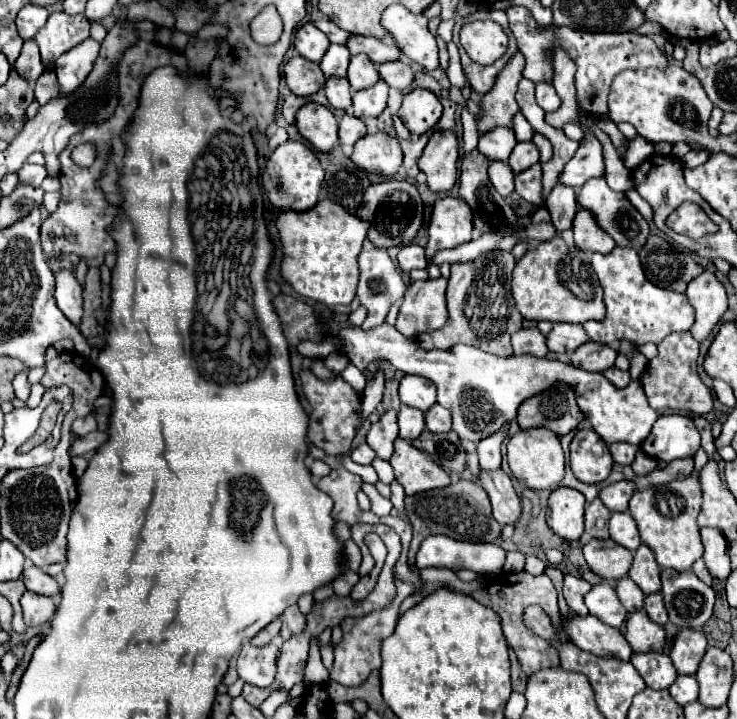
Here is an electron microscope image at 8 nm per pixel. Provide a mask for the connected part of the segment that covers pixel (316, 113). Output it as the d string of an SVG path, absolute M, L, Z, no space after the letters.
M305 103L297 111L297 129L319 151L331 151L337 141L337 121L333 113L319 103Z

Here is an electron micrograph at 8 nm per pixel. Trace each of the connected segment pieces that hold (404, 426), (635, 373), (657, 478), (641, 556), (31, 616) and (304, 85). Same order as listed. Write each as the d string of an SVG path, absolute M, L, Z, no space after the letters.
M401 405L397 419L399 419L399 437L403 437L405 441L413 441L425 431L425 417L423 411L419 409Z
M641 353L635 355L635 357L631 359L631 369L629 369L631 377L633 377L633 379L639 379L641 373L645 371L645 367L647 367L647 359L645 359Z
M685 457L685 459L677 459L677 461L671 461L665 469L655 469L653 473L645 475L645 477L637 477L637 487L643 489L647 487L649 483L653 485L665 485L665 483L671 483L671 481L677 481L677 479L685 479L693 473L693 457Z
M639 545L639 549L635 551L629 577L641 587L645 595L661 591L661 567L657 565L655 555L647 545Z
M25 591L21 597L21 607L23 607L23 621L27 627L37 627L47 623L53 617L55 603L49 597Z
M291 57L285 67L285 83L287 87L301 97L309 97L313 93L317 93L323 85L325 85L325 75L319 67L319 63L307 61L305 57Z

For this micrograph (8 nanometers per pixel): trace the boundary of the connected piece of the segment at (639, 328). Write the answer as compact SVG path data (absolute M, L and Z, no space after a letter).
M615 247L611 253L591 255L591 267L597 273L597 279L605 291L607 317L605 321L587 321L583 329L589 339L597 343L613 343L613 341L629 341L633 345L659 343L669 333L689 331L695 319L695 309L689 305L683 293L667 291L653 285L641 267L641 259L633 247Z

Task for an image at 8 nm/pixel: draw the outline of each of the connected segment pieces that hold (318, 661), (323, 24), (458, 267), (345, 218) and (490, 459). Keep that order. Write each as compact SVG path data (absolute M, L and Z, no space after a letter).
M318 638L310 641L309 657L306 663L302 684L307 687L311 683L325 683L329 680L329 671L322 662Z
M321 19L321 21L315 21L315 27L317 29L321 29L327 37L329 37L329 41L331 43L347 43L349 41L349 33L347 31L343 31L343 29L339 29L333 21L329 21L329 19Z
M493 251L477 257L467 263L453 263L451 277L447 287L447 309L449 321L445 327L433 333L421 333L417 339L423 349L451 349L457 343L479 347L493 355L513 355L511 335L521 329L523 317L515 307L515 299L511 295L511 279L513 279L515 257L511 253Z
M323 199L305 213L285 211L277 217L277 229L281 233L285 257L281 263L281 275L291 287L317 303L327 307L349 305L355 299L359 269L357 255L361 243L367 237L369 223L357 219L343 205Z
M507 427L501 429L501 433L493 433L493 437L485 437L479 441L479 461L483 471L497 471L501 469L501 441L507 435Z

